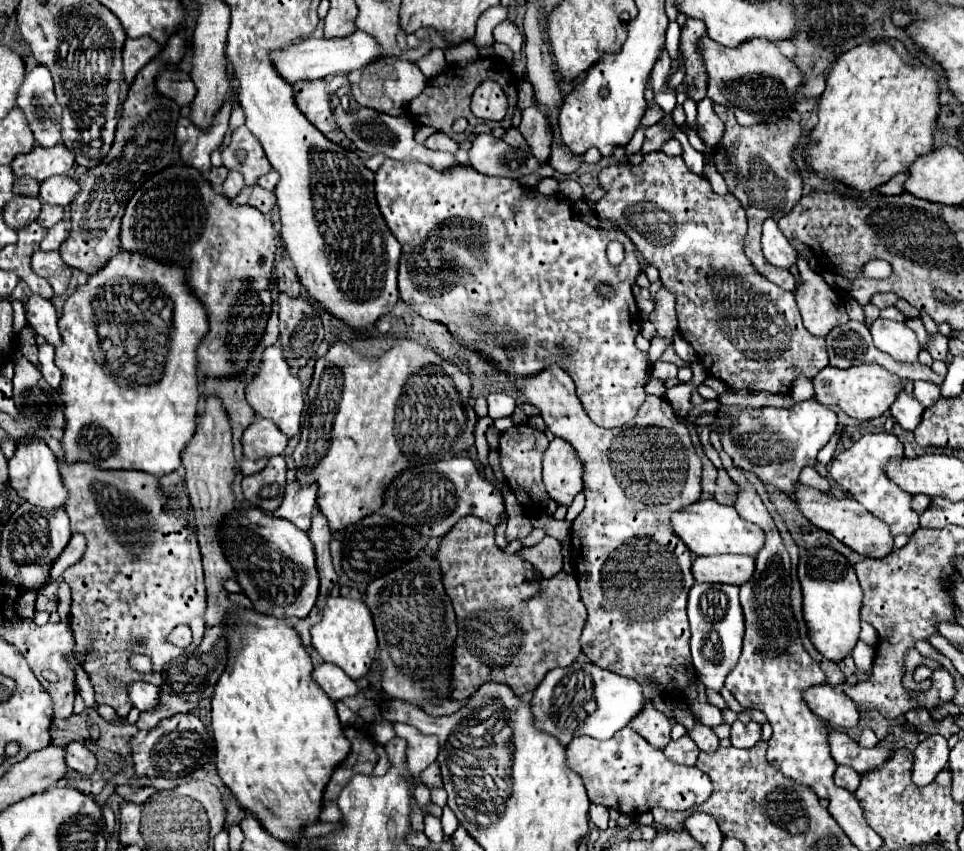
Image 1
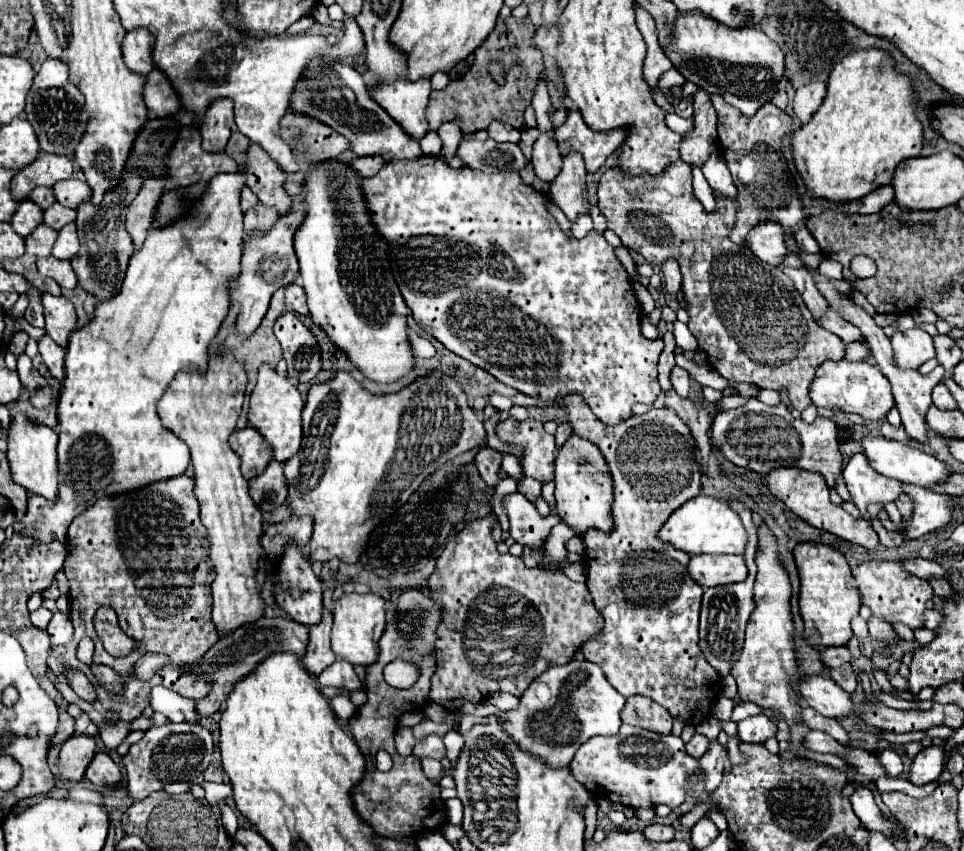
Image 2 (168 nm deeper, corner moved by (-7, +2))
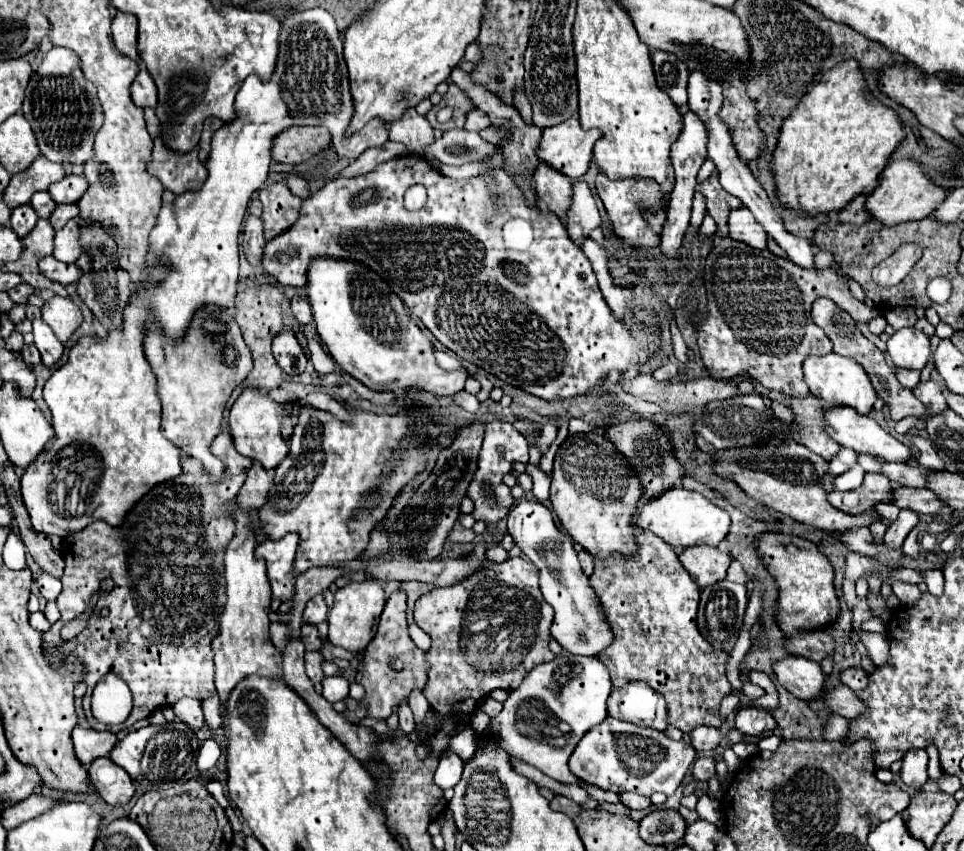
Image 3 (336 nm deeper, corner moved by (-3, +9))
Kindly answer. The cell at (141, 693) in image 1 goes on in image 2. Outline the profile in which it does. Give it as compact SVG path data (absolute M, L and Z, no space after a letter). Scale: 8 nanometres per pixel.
M155 688L151 694L151 708L155 712L165 714L171 722L191 722L195 724L197 718L197 710L195 710L195 702L191 702L189 698L183 698L167 688Z

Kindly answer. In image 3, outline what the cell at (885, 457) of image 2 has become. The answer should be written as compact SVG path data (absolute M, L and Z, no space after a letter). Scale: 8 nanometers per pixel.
M833 407L831 411L825 413L825 423L827 423L827 433L843 447L849 447L857 453L865 453L871 457L881 457L887 463L909 463L913 459L913 451L909 445L901 443L895 439L889 431L885 431L873 417L867 415L857 415L855 409L851 407Z

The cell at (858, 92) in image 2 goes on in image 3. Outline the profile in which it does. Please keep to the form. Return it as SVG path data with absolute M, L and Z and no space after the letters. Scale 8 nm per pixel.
M855 59L839 63L839 67L827 71L827 75L823 75L809 93L805 93L797 105L797 111L783 121L779 143L773 153L773 171L781 203L809 215L843 209L857 195L869 195L877 187L881 171L903 139L905 127L901 115L895 115L891 107L883 105L875 95L871 95L871 91L867 91L859 63L855 63Z

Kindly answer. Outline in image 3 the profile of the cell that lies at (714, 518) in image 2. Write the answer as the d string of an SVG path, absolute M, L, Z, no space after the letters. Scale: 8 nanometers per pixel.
M673 487L667 493L651 499L641 507L639 513L639 527L649 529L675 549L685 549L693 545L713 545L717 547L729 533L729 513L715 503L711 503L707 497L703 497L697 491L689 491L683 487Z

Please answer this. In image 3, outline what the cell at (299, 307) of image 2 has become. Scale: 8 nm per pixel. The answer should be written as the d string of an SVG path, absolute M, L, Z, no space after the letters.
M293 297L293 299L291 299L291 309L293 309L293 315L297 317L297 321L299 321L301 325L313 323L313 315L311 315L311 307L309 307L307 299L303 299L303 297Z

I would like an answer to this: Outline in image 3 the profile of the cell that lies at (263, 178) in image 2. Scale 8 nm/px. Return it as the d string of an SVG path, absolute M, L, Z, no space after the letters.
M281 181L271 183L267 189L259 189L257 197L263 203L261 219L265 223L265 239L283 233L299 217L301 199L295 197L289 187Z

